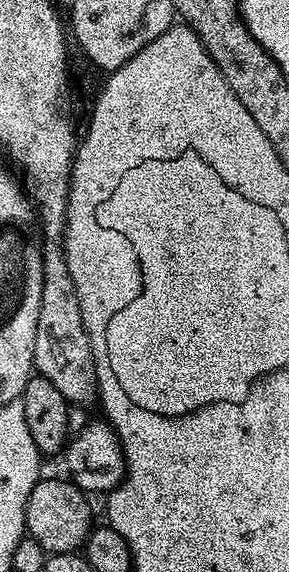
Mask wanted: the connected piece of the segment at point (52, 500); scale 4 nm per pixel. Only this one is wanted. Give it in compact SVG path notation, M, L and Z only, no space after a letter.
M42 477L35 488L31 488L31 496L27 496L25 532L45 549L46 555L80 551L95 525L93 510L85 499L88 498L86 491L80 490L74 482L61 478Z

